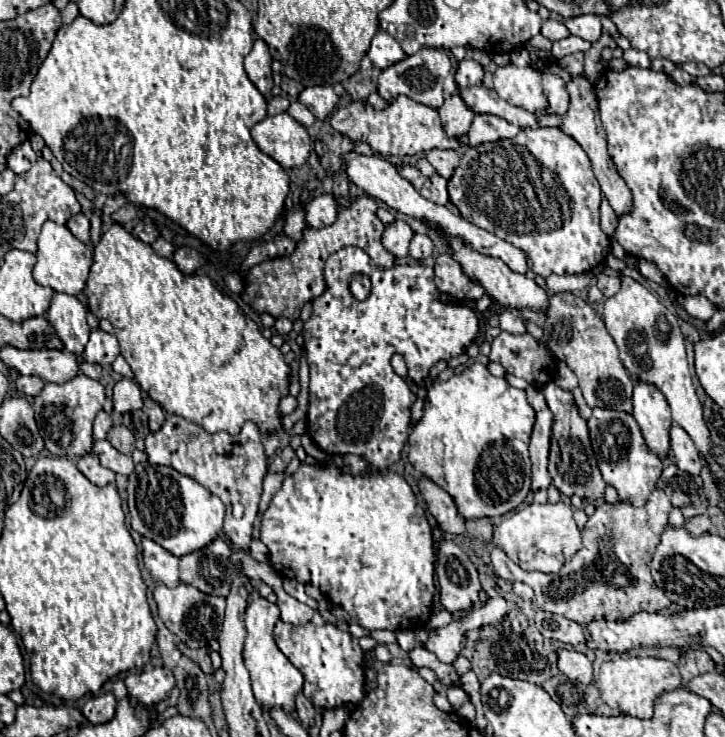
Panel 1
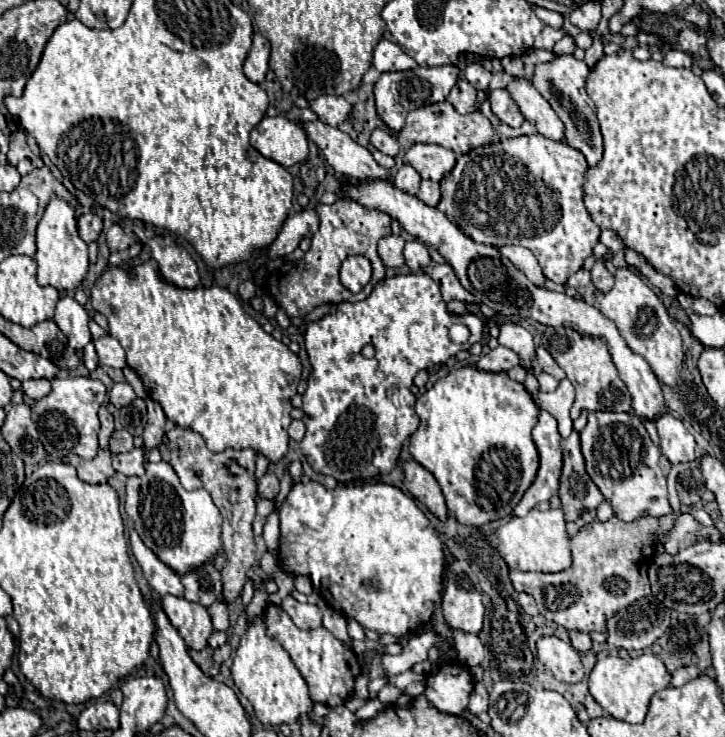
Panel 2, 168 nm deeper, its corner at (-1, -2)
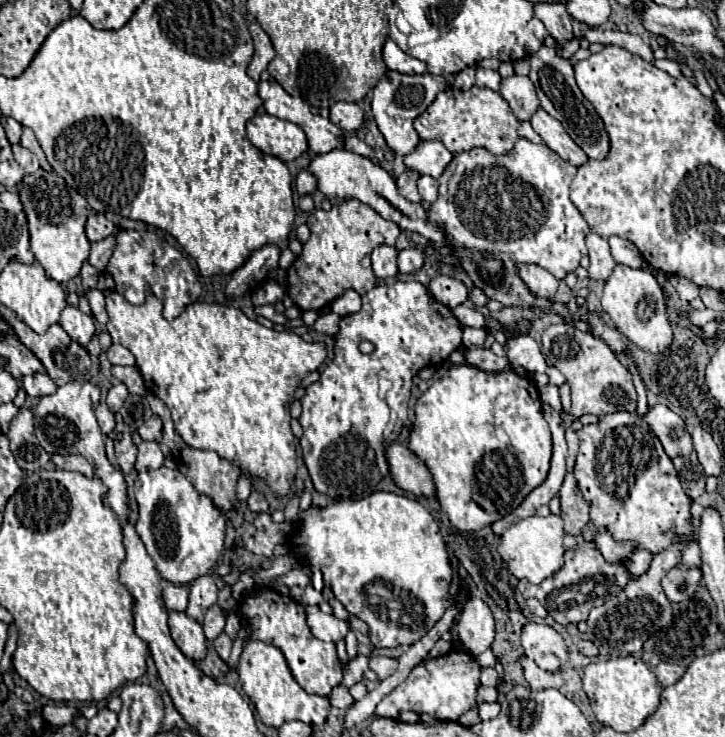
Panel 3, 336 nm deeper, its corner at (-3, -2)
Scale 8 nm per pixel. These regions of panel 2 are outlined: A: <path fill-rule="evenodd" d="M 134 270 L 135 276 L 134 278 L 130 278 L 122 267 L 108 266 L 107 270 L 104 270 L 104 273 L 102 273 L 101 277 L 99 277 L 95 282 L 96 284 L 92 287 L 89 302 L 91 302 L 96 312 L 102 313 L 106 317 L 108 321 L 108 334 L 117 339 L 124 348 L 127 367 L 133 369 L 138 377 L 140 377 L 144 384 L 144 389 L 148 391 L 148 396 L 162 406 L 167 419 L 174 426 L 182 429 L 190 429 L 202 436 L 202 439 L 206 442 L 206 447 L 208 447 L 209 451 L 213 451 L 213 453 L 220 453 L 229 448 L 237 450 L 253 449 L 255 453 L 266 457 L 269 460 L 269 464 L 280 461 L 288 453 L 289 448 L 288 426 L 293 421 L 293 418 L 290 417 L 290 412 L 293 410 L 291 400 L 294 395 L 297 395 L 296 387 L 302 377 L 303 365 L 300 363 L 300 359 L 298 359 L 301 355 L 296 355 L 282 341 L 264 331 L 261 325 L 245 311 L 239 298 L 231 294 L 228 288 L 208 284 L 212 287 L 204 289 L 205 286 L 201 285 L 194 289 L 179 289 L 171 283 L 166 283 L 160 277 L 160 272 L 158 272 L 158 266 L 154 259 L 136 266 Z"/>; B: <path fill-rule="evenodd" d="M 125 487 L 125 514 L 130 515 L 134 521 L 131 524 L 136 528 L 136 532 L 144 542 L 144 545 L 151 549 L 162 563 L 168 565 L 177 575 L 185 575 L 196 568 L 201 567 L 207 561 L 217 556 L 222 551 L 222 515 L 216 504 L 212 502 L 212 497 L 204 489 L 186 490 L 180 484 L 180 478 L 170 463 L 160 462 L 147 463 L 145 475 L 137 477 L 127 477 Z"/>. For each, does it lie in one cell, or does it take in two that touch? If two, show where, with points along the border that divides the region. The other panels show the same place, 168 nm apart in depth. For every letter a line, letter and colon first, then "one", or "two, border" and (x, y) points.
A: one
B: one

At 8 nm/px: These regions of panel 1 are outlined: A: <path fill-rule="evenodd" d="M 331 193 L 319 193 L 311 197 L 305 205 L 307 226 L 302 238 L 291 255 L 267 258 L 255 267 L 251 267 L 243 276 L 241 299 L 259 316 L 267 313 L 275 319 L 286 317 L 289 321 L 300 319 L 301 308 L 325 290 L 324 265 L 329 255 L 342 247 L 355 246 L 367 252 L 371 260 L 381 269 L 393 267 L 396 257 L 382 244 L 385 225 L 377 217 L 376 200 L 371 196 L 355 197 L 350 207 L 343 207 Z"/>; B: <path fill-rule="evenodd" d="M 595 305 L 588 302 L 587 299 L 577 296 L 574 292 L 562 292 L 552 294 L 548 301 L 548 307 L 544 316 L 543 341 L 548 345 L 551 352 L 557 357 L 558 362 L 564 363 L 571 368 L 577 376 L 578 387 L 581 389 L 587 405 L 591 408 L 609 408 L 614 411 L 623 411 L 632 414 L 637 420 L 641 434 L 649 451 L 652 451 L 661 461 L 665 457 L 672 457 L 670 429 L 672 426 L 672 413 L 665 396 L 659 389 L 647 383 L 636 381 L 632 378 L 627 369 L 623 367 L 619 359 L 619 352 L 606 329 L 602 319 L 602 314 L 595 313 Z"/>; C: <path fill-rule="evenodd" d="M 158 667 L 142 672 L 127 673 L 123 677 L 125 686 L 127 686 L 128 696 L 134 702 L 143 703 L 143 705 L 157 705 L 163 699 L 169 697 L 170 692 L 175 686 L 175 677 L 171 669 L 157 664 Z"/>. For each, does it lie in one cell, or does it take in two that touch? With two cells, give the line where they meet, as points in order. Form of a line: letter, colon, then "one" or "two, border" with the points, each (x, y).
A: two, border (340, 206), (336, 219), (327, 226), (321, 228), (308, 226)
B: two, border (632, 378), (632, 396), (632, 413)
C: one

